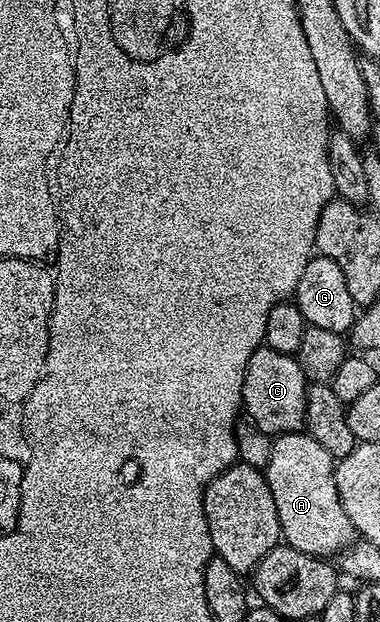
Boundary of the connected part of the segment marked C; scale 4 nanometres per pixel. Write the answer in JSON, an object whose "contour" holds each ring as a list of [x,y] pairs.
{"contour":[[[261,345],[250,357],[243,379],[242,407],[249,422],[258,425],[267,435],[287,435],[304,426],[308,386],[305,374],[293,354],[283,354]]]}

